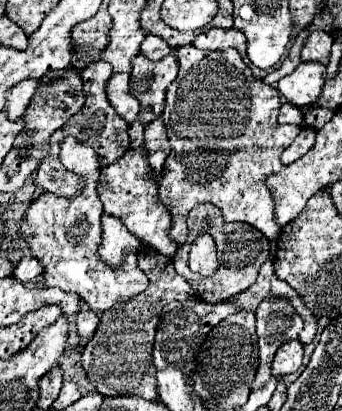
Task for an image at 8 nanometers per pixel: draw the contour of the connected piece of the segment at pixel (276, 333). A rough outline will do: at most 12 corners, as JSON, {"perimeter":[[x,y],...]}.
{"perimeter":[[287,300],[257,308],[259,368],[251,390],[271,376],[277,348],[303,330]]}

